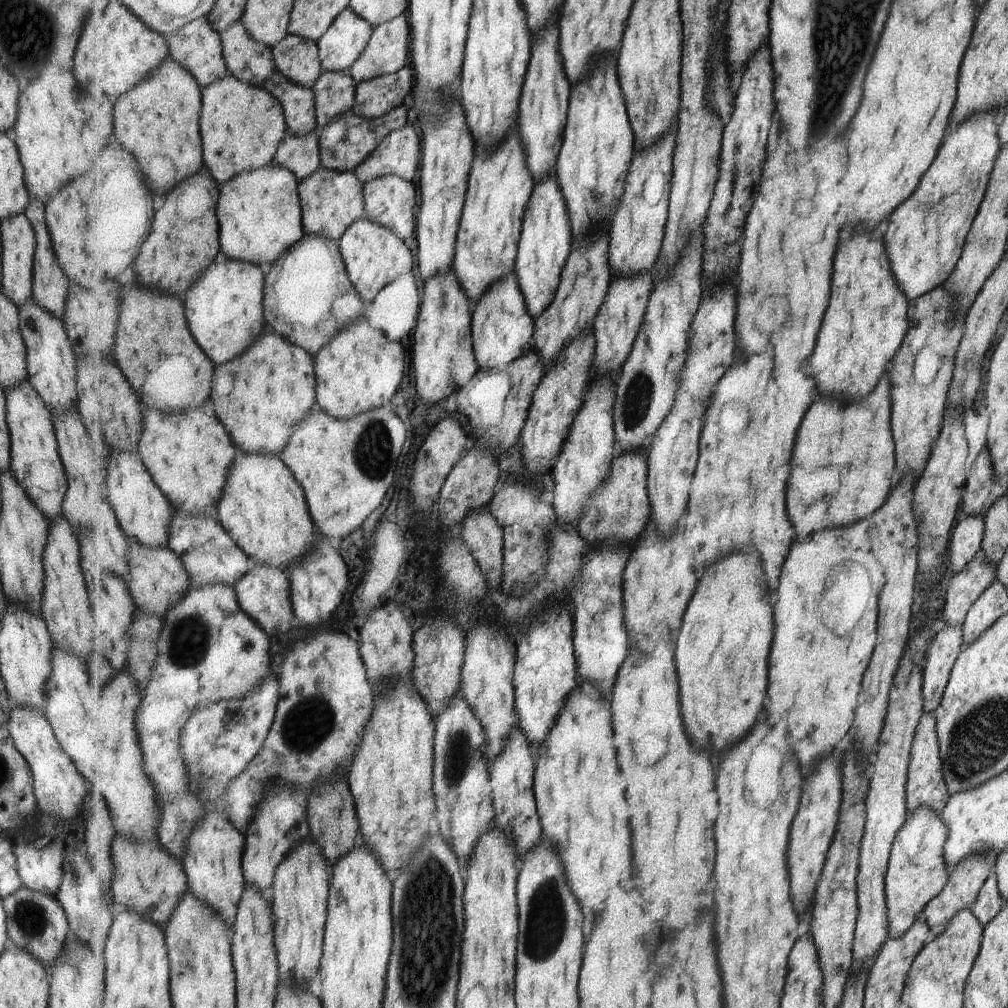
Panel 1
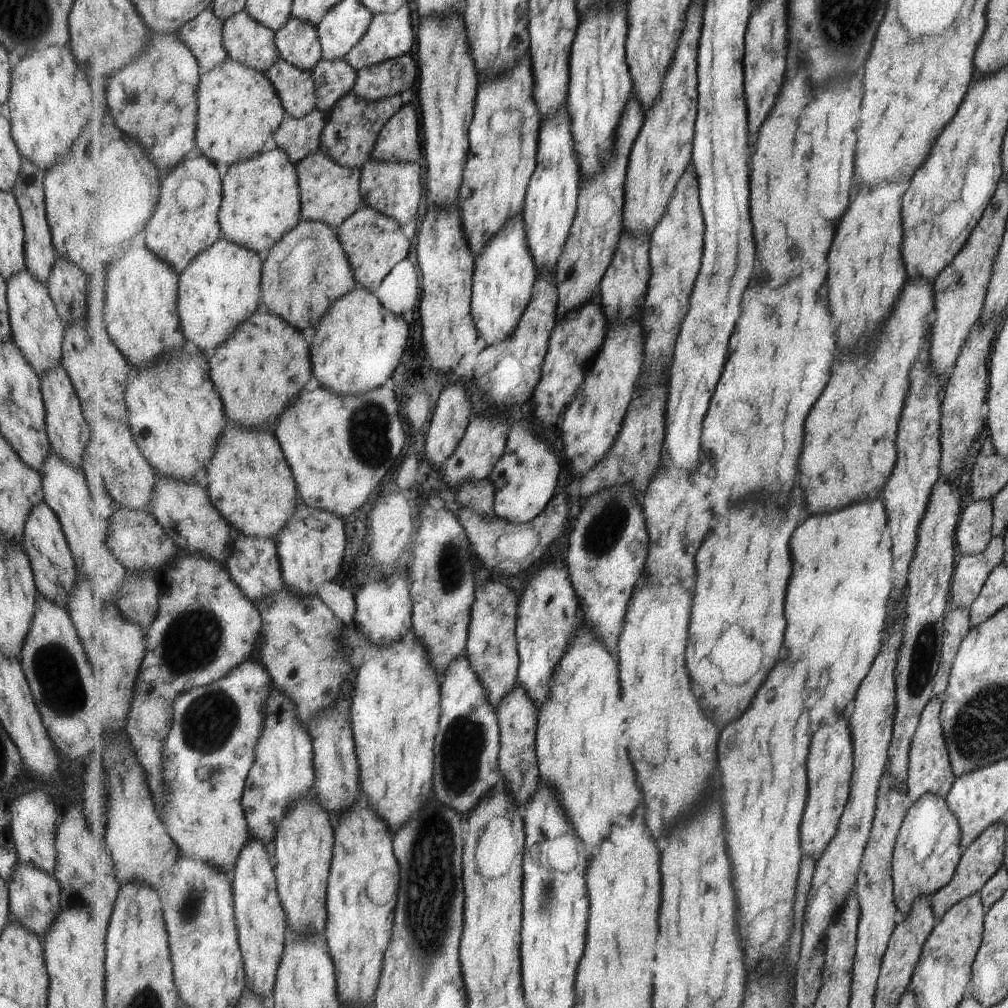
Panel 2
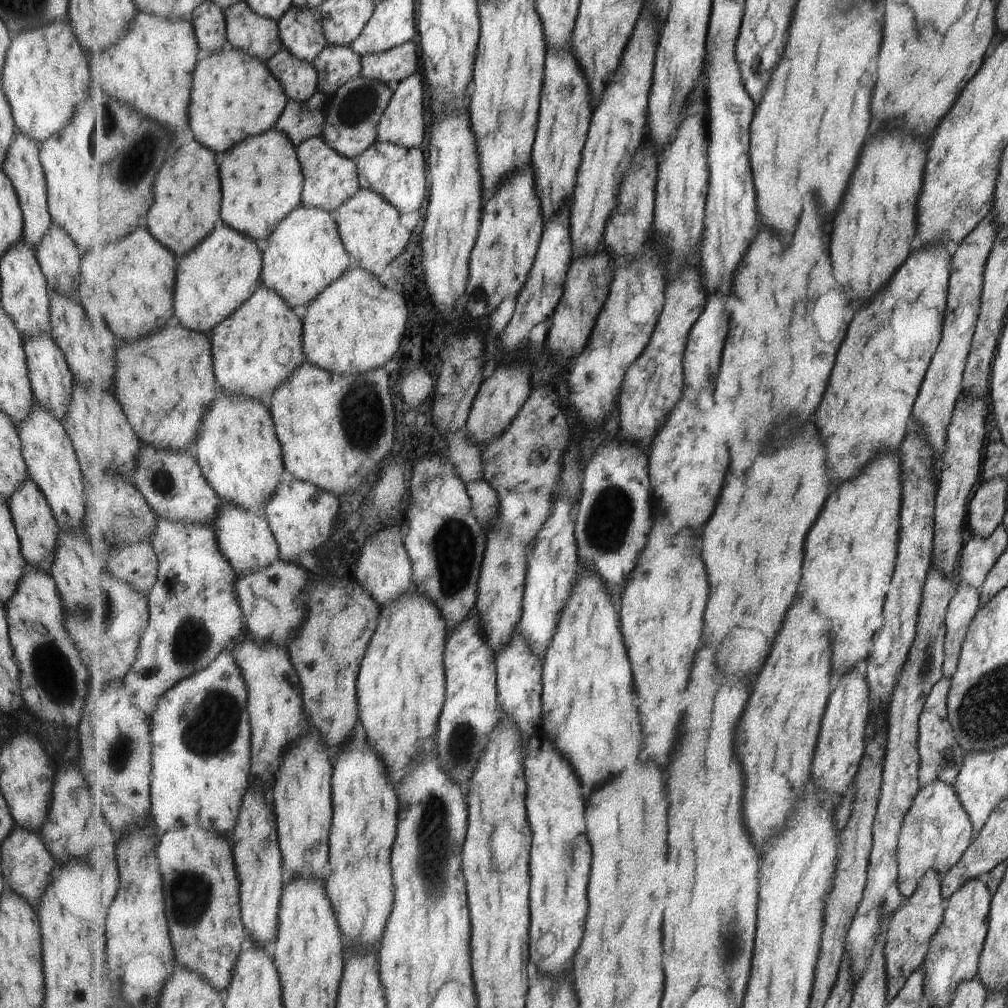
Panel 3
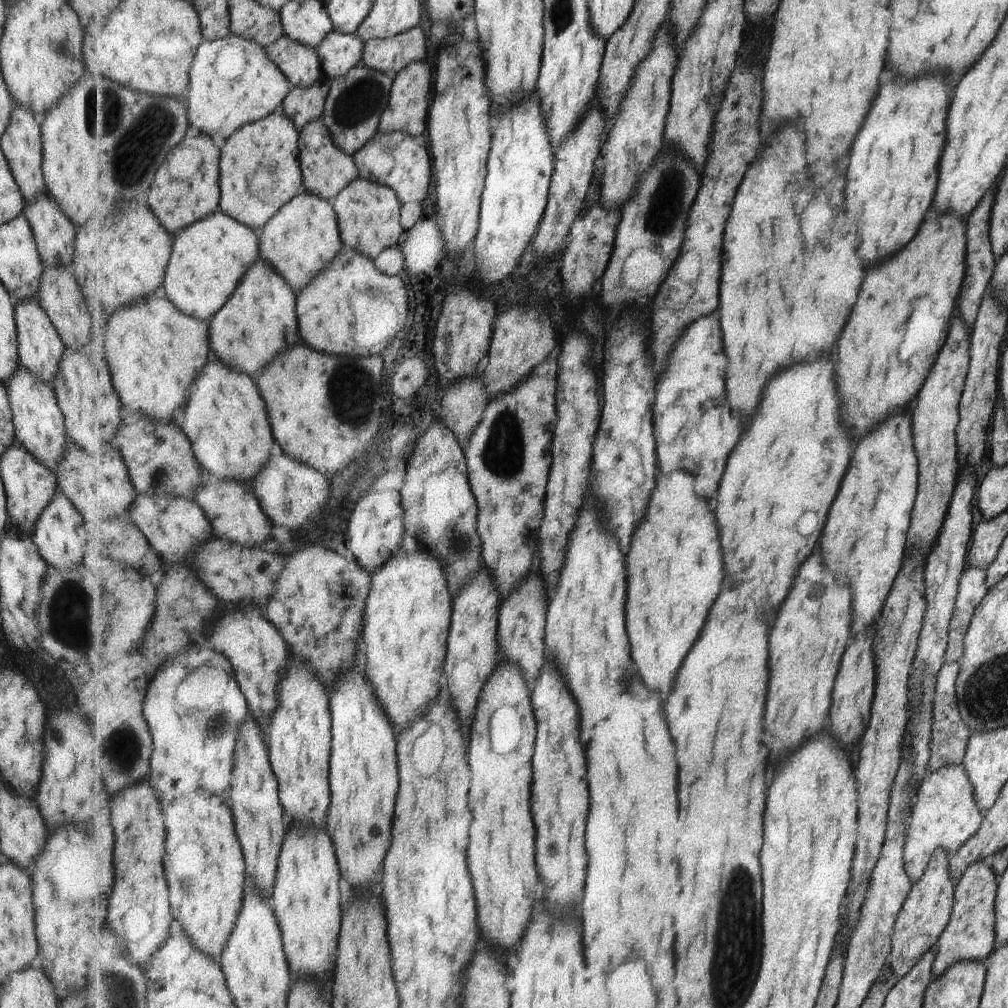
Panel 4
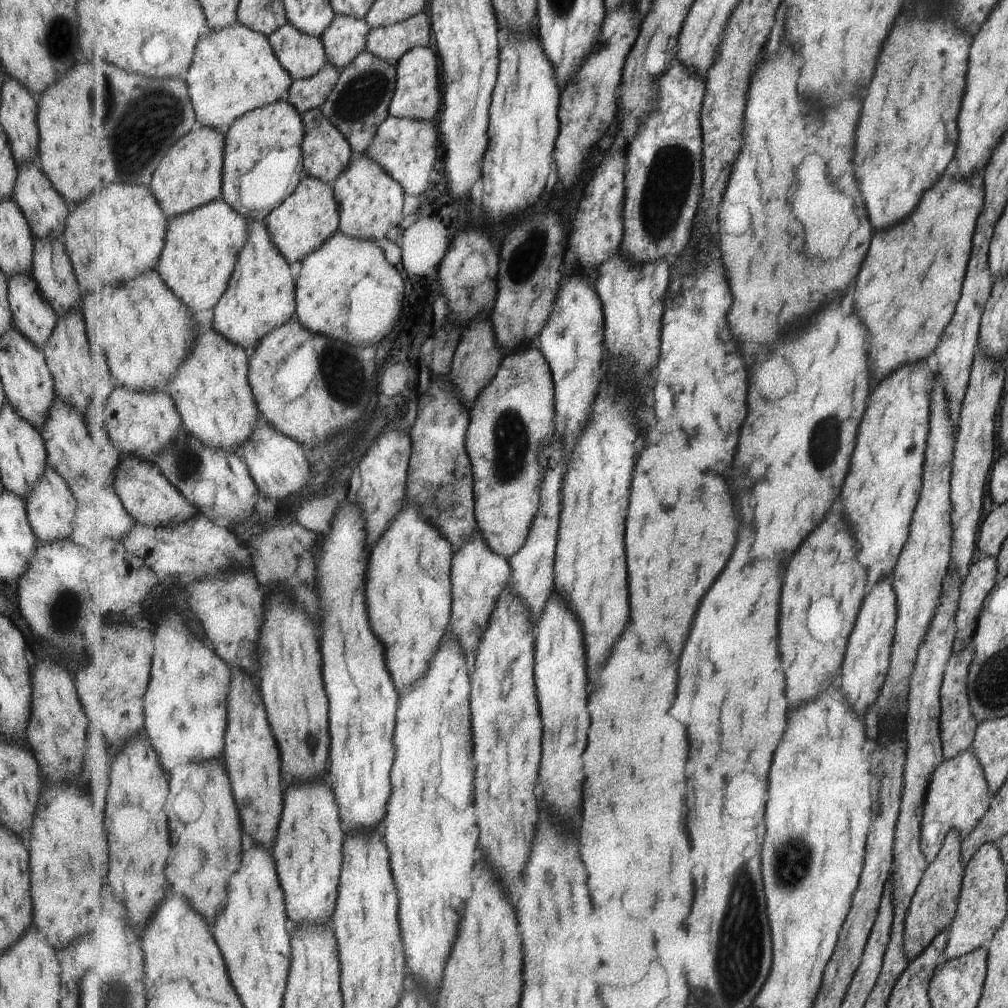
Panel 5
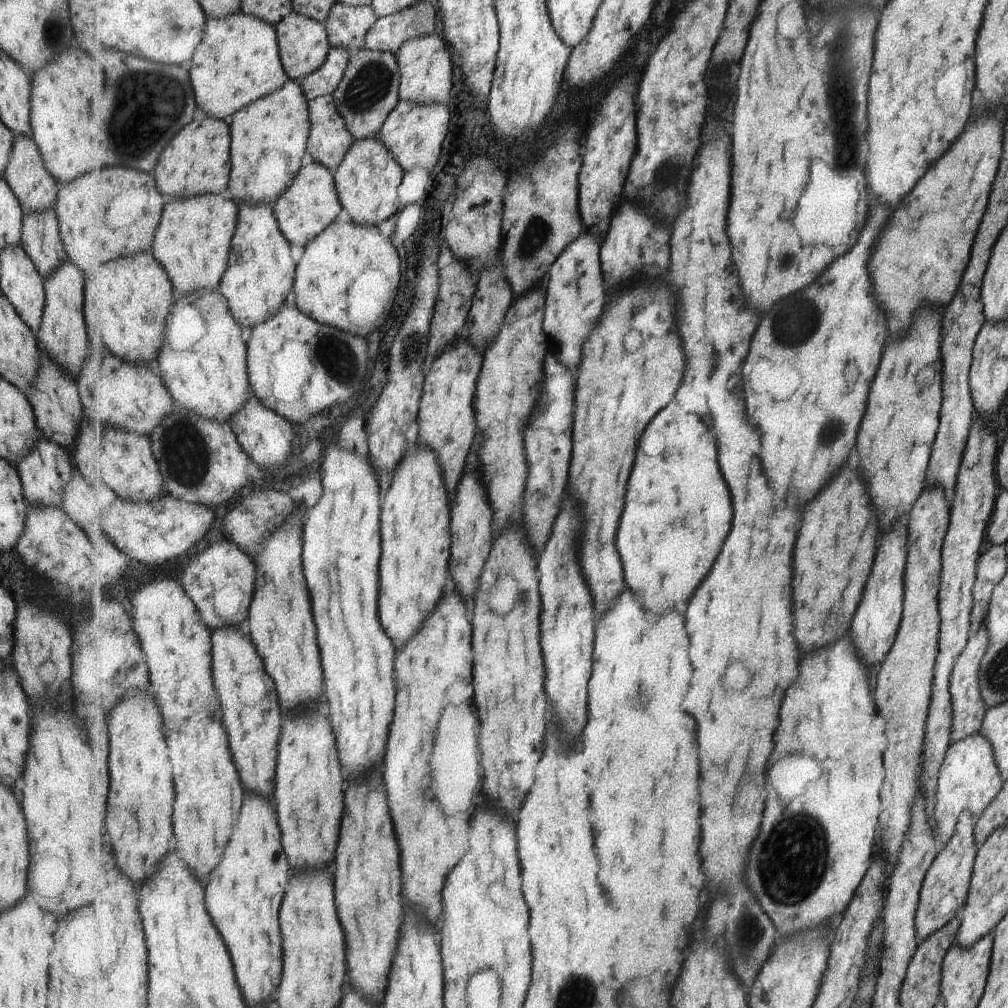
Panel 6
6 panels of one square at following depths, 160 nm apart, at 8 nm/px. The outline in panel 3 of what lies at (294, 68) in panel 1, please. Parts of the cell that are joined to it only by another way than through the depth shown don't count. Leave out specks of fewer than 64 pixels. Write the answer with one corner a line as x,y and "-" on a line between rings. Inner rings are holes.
293,5
279,22
283,48
298,59
310,62
328,45
320,9
304,9

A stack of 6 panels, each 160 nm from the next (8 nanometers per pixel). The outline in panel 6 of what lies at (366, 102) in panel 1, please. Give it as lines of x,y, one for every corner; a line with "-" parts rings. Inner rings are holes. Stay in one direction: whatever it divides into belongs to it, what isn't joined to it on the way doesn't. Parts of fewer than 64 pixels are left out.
423,1
411,8
378,18
366,34
366,48
396,54
407,41
434,33
437,26
435,6

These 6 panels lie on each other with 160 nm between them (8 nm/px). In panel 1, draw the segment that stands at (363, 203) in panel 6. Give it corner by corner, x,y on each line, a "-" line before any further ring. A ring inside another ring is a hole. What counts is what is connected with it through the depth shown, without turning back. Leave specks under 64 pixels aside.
369,218
355,222
339,240
339,250
342,251
351,282
362,296
366,304
371,304
383,288
395,282
401,274
407,274
415,266
415,258
407,248
403,238
395,234
390,227
381,226

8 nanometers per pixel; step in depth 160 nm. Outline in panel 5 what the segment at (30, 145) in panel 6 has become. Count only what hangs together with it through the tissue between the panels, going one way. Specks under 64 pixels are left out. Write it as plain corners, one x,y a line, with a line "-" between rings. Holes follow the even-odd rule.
37,160
27,165
19,165
17,166
17,170
11,198
21,209
33,238
57,238
63,232
65,218
67,218
67,206
65,206
65,202
53,190
53,186
51,186
47,175
40,170

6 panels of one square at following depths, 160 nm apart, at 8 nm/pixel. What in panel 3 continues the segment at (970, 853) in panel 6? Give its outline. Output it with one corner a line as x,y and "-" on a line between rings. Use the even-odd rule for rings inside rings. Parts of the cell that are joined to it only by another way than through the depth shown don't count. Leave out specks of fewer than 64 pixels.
926,870
918,882
914,893
893,912
888,920
885,934
885,967
887,978
886,1002
897,996
899,990
905,984
907,977
915,969
921,968
921,964
929,950
929,942
933,938
938,926
942,924
945,912
945,900
941,896
940,874

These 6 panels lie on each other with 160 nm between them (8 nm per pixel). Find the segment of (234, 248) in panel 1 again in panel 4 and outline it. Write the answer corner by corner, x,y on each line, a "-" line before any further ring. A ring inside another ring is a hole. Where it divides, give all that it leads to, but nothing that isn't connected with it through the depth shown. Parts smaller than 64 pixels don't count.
281,110
256,123
246,124
227,140
223,146
223,162
220,162
222,198
220,209
231,218
249,226
253,232
260,233
263,227
291,202
304,186
302,164
300,162
300,132
294,122
-
255,176
271,177
273,183
254,183
-
253,185
265,185
259,188
263,194
255,194

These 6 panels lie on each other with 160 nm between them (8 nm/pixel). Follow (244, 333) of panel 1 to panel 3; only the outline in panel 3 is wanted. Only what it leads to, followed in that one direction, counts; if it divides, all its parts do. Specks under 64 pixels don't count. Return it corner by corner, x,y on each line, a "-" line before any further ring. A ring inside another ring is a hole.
227,224
215,232
193,252
179,259
174,304
175,318
192,331
211,334
216,326
234,315
263,286
264,255
255,239
245,236

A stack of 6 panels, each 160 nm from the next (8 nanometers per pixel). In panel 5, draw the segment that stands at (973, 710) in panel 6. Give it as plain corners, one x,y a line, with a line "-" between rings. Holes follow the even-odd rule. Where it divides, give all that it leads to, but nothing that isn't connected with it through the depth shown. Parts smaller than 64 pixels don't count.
971,646
962,651
951,653
950,659
945,663
939,689
940,713
938,716
938,735
942,748
942,760
953,758
960,752
969,751
975,734
976,720
969,710
966,697
965,679
969,661
972,657

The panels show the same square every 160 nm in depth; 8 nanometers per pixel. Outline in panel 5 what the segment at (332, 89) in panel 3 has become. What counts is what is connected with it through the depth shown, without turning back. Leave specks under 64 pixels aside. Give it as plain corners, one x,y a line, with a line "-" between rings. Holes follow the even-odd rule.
336,15
329,29
323,33
327,62
341,71
366,50
371,27
365,19

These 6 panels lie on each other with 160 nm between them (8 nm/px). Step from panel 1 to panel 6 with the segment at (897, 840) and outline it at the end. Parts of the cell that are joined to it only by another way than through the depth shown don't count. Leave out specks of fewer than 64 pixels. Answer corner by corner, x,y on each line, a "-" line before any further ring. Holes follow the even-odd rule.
979,734
969,735
954,742
946,750
946,756
938,770
934,798
933,818
937,826
936,838
939,847
947,844
954,831
957,817
968,810
973,817
979,816
1002,788
998,770
989,742

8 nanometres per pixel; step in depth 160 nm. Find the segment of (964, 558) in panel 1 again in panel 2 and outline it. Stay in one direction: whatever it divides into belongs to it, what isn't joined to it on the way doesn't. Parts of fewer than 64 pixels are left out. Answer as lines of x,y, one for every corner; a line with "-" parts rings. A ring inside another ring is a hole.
991,499
970,500
957,524
954,540
961,555
980,554
992,538

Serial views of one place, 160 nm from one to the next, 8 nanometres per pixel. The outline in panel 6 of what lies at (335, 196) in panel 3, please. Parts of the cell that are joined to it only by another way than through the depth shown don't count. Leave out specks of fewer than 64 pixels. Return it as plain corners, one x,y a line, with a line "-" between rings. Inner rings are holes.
333,96
309,102
310,137
308,159
329,167
332,172
342,164
356,138
350,133

